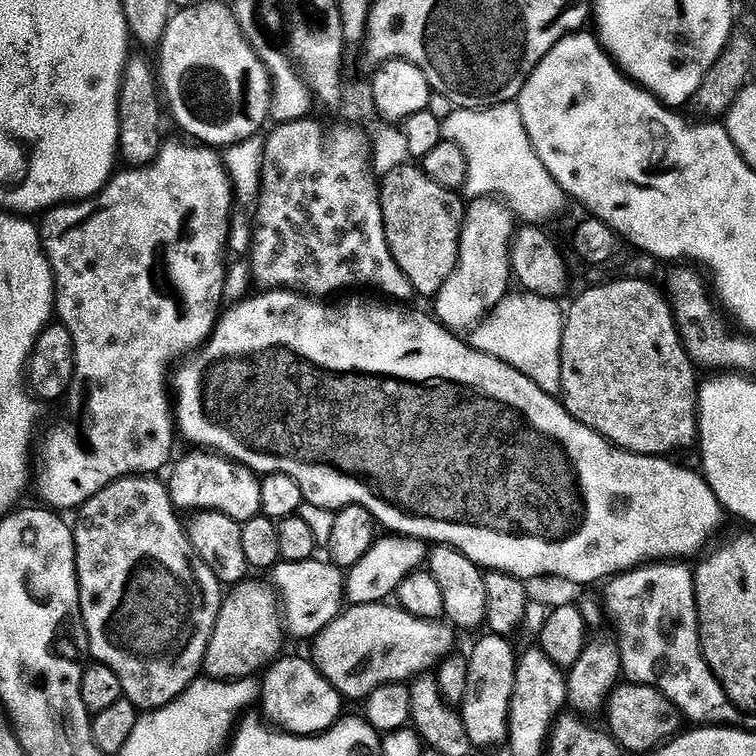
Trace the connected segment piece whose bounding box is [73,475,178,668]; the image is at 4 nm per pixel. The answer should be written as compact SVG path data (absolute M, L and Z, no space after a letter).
M129 476L121 480L116 480L110 486L103 488L94 498L90 499L79 509L79 516L82 518L75 521L73 527L73 536L75 538L75 560L76 560L76 577L79 580L79 606L81 625L86 635L86 640L90 642L90 652L92 658L97 663L107 664L113 668L116 663L116 652L112 650L112 646L106 642L104 636L104 628L106 628L106 620L108 614L117 606L118 598L120 598L120 590L126 585L125 580L128 576L128 570L132 568L132 564L140 558L140 556L158 556L160 546L156 546L158 542L174 542L176 546L176 534L172 536L172 532L176 532L174 522L162 522L162 511L168 506L167 485L157 477L147 476Z

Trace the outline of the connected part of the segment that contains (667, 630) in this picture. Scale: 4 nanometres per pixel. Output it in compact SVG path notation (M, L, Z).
M653 562L651 564L643 565L643 568L632 568L629 572L621 572L619 576L613 576L603 585L604 592L602 591L602 603L605 610L607 619L612 622L616 627L616 633L614 633L614 639L617 648L620 649L620 667L623 675L627 677L631 683L645 684L648 688L658 690L667 698L670 703L676 708L676 711L680 713L681 717L685 721L691 722L694 718L706 718L706 706L710 702L710 698L714 694L718 694L716 690L720 685L718 678L710 670L710 666L704 661L704 651L700 645L700 623L696 617L696 577L691 567L687 568L687 563L680 562L676 568L676 584L671 584L672 580L668 575L672 572L672 564L668 562Z

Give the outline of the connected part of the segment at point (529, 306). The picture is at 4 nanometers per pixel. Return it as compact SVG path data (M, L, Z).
M513 291L498 302L476 327L471 329L470 343L479 352L506 362L514 370L526 374L548 396L559 397L562 386L562 334L565 309L555 299Z

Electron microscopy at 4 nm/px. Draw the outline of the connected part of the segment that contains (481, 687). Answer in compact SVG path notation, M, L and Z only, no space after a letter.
M484 634L484 637L472 648L472 657L467 657L468 685L465 698L458 711L464 720L466 734L470 738L473 749L496 748L508 738L508 715L510 714L511 696L514 694L515 670L518 652L512 649L513 641L506 636Z

